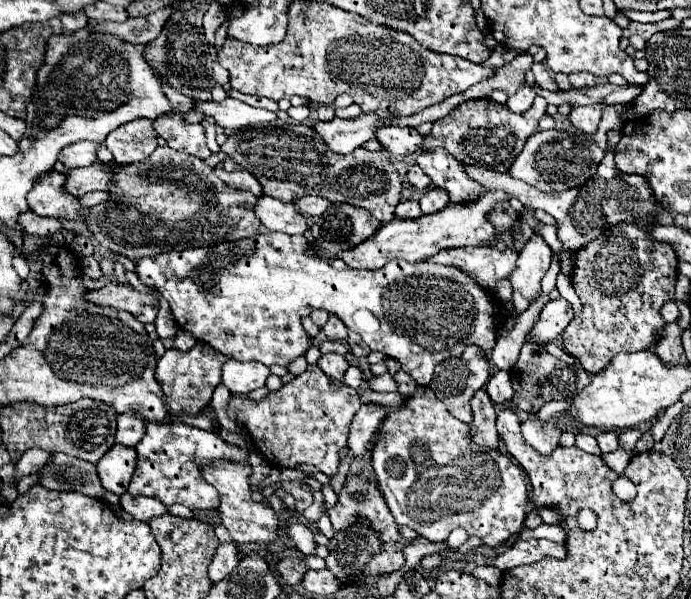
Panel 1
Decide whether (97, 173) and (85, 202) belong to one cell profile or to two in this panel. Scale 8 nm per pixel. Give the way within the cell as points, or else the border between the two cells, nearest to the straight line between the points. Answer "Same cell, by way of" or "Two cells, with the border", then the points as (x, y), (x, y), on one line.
Two cells, with the border (78, 198), (82, 197), (84, 194), (93, 191), (107, 191)

